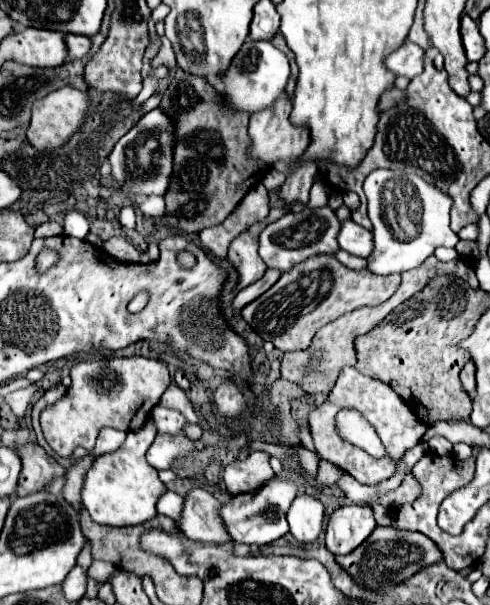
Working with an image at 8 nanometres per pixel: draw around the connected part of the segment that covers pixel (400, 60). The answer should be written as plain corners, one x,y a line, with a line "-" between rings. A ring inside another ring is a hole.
408,40
384,60
390,72
394,72
396,76
406,76
410,80
422,74
422,62
424,62
424,50

